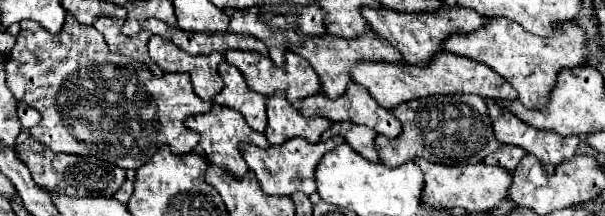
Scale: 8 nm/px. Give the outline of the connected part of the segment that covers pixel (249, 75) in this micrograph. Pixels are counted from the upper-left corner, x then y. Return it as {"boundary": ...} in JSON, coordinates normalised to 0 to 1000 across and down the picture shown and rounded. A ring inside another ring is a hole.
{"boundary":[[[375,231],[372,241],[372,287],[379,287],[382,306],[388,306],[392,324],[398,324],[408,398],[418,426],[445,444],[455,417],[464,417],[464,426],[474,435],[474,463],[488,500],[498,481],[501,454],[531,426],[531,389],[524,380],[524,343],[517,343],[517,315],[511,306],[511,287],[504,287],[498,259],[484,250],[481,231],[471,241],[471,306],[468,315],[451,306],[451,287],[448,287],[445,259],[435,259],[435,250],[425,250],[425,241],[402,241],[402,231]]]}

